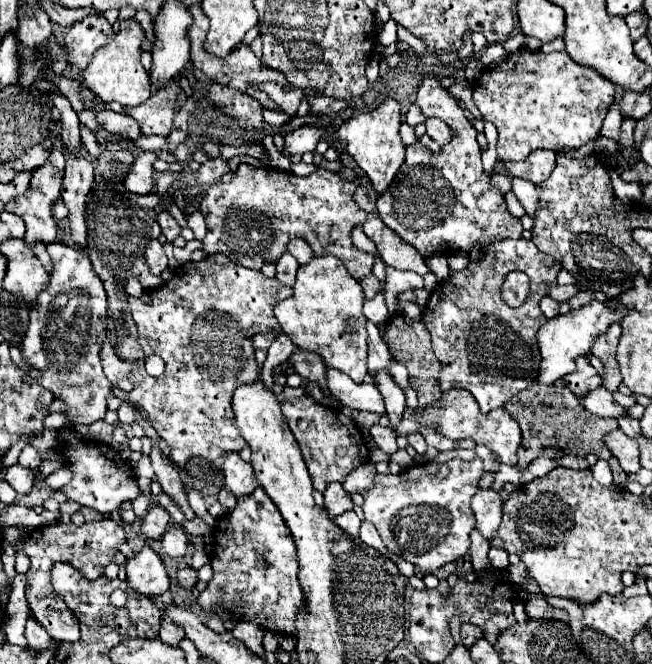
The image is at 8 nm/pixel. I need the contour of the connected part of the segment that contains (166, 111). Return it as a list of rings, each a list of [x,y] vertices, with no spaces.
[[[172,83],[166,89],[156,91],[148,101],[138,107],[124,107],[124,113],[134,117],[142,135],[169,135],[174,119],[174,103],[180,87]]]

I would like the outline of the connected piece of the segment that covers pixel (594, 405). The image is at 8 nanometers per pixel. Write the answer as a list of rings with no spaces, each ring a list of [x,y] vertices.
[[[598,387],[596,391],[590,391],[584,399],[582,405],[586,407],[586,411],[590,411],[592,415],[598,417],[614,417],[620,419],[626,415],[626,409],[620,407],[610,391],[604,391],[604,387]]]

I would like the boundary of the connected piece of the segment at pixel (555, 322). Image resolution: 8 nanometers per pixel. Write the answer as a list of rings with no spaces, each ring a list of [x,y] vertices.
[[[592,301],[580,309],[572,309],[568,315],[558,315],[554,319],[548,319],[544,327],[538,331],[538,343],[542,353],[540,363],[540,375],[536,379],[538,385],[554,385],[556,379],[564,377],[566,373],[574,371],[574,359],[580,355],[586,355],[592,347],[592,341],[604,333],[612,323],[620,323],[624,315],[624,309],[610,309],[608,301]]]

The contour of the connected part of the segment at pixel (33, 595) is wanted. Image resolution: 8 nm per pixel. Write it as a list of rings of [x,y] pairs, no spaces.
[[[102,519],[96,523],[84,523],[82,527],[76,527],[74,523],[42,525],[42,527],[32,529],[26,537],[20,537],[18,527],[4,527],[2,537],[12,549],[22,549],[30,557],[30,569],[26,573],[26,581],[28,581],[26,599],[28,599],[28,607],[30,607],[32,617],[58,643],[62,643],[62,641],[76,643],[80,639],[78,619],[68,611],[66,605],[62,605],[62,599],[52,589],[50,571],[52,571],[56,561],[62,561],[62,563],[70,563],[72,567],[76,567],[78,571],[82,571],[88,577],[90,577],[90,573],[94,573],[90,579],[98,579],[100,575],[104,575],[104,567],[108,563],[112,563],[112,557],[118,551],[116,545],[124,541],[124,529],[112,519]]]

